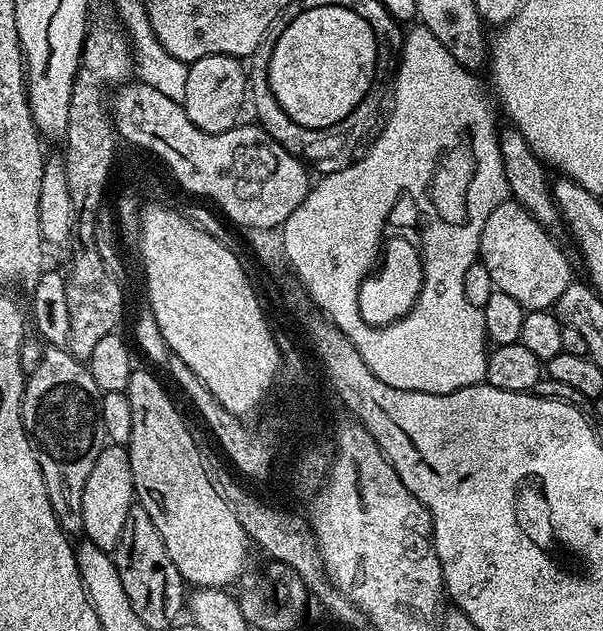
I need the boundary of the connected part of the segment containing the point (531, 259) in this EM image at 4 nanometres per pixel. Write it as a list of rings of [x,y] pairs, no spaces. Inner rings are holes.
[[[513,199],[502,201],[497,207],[493,207],[493,215],[485,219],[485,227],[479,236],[479,256],[478,260],[483,262],[485,271],[489,271],[489,279],[493,279],[495,288],[505,291],[505,295],[510,295],[521,303],[524,311],[533,309],[550,310],[561,299],[565,287],[569,287],[573,280],[571,274],[571,261],[563,254],[563,249],[551,238],[552,234],[525,207],[521,207]]]

